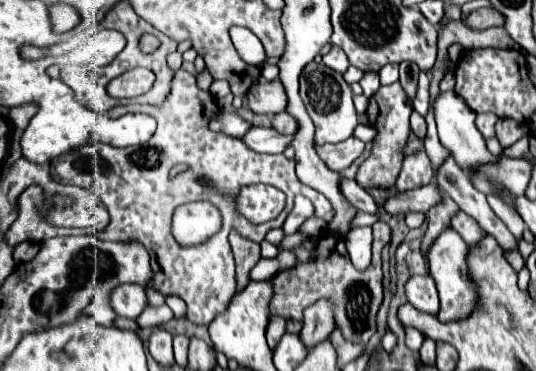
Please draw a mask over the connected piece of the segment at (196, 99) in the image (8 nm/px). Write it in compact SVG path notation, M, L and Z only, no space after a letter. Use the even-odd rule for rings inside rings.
M179 69L175 71L175 79L171 81L171 91L163 105L117 105L113 111L129 111L137 109L149 113L157 119L157 131L149 139L149 143L141 147L85 147L85 171L79 169L83 165L79 149L69 151L50 162L50 172L59 183L67 185L93 185L93 177L97 177L97 197L109 211L109 225L103 233L97 233L99 239L105 241L141 241L153 257L155 277L149 283L153 289L165 293L179 295L189 309L187 319L197 325L209 325L219 313L223 313L235 295L235 261L229 247L229 233L237 231L243 237L263 241L265 233L273 227L283 227L287 215L293 209L293 199L297 195L305 195L311 199L315 207L315 217L323 221L331 221L333 207L331 203L315 189L303 185L295 175L295 161L285 155L263 155L255 153L241 143L241 139L227 137L223 133L209 131L207 123L217 113L217 103L211 93L201 91L195 83L195 75ZM267 183L275 185L287 195L285 211L275 219L267 221L267 225L253 225L249 219L237 213L233 201L239 195L243 185ZM207 199L221 209L223 227L217 235L213 235L207 243L195 247L181 247L171 235L171 215L181 203Z

